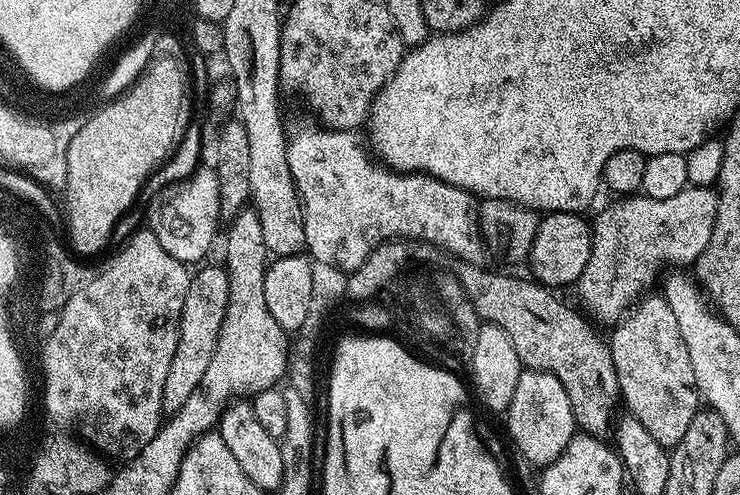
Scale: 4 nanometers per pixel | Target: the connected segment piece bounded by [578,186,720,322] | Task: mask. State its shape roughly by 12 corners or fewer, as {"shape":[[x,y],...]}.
{"shape":[[711,187],[613,199],[591,221],[580,300],[615,322],[662,264],[691,265]]}

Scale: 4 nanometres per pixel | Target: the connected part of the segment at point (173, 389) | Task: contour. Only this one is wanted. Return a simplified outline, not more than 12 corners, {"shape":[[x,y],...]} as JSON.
{"shape":[[223,267],[192,272],[162,386],[174,414],[200,388],[226,306]]}

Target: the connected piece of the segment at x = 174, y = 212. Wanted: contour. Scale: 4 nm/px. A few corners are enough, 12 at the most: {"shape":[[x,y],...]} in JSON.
{"shape":[[215,186],[160,189],[147,227],[192,266],[222,224]]}

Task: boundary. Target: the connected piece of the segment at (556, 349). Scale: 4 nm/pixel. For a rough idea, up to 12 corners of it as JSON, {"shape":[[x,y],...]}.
{"shape":[[455,273],[525,369],[562,382],[577,429],[609,431],[612,350],[535,279]]}

